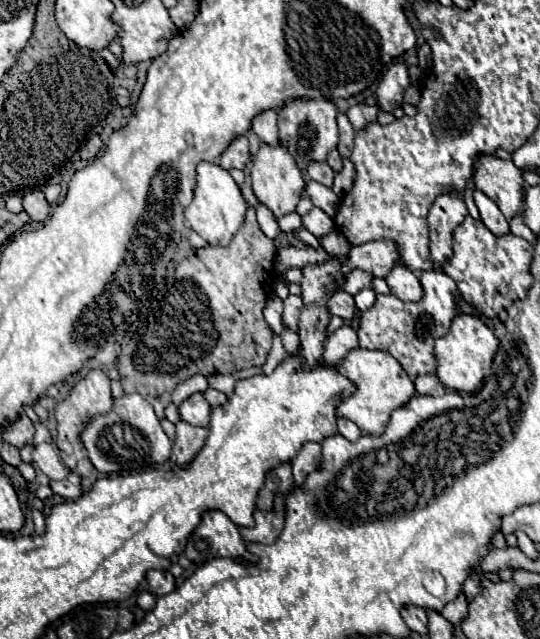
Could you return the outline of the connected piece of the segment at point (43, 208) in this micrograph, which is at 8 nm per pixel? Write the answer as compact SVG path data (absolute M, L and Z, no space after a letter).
M28 191L22 203L24 203L24 211L28 213L30 221L44 221L50 213L50 205L46 203L42 191Z

